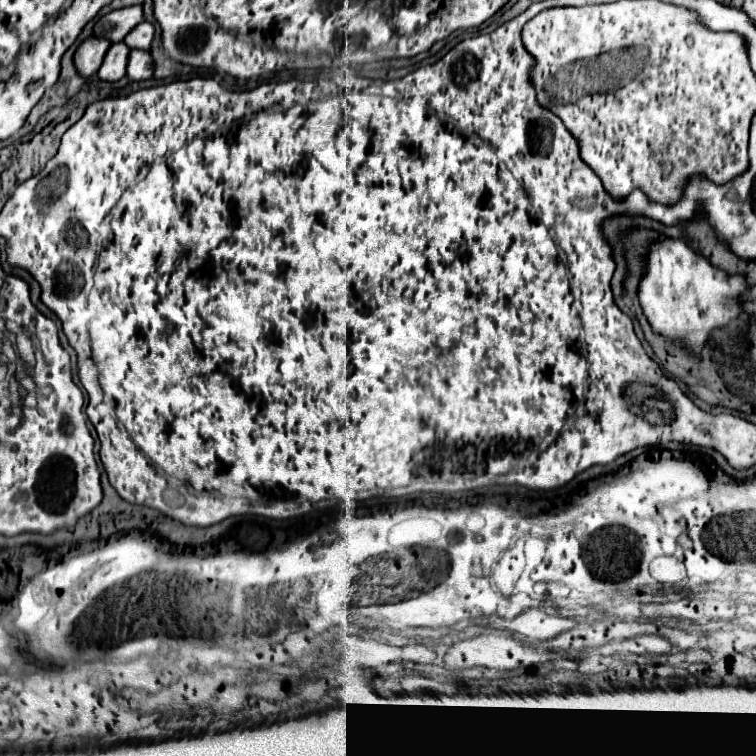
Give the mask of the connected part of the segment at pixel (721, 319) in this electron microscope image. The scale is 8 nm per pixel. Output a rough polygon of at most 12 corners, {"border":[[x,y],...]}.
{"border":[[680,239],[654,243],[640,303],[700,351],[746,291]]}

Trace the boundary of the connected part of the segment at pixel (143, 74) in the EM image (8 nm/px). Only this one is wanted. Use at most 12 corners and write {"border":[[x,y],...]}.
{"border":[[132,49],[126,75],[134,81],[152,77],[148,51]]}

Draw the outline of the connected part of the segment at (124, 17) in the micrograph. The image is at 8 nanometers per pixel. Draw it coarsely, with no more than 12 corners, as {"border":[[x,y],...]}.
{"border":[[140,5],[116,9],[94,23],[94,37],[118,43],[140,21]]}

